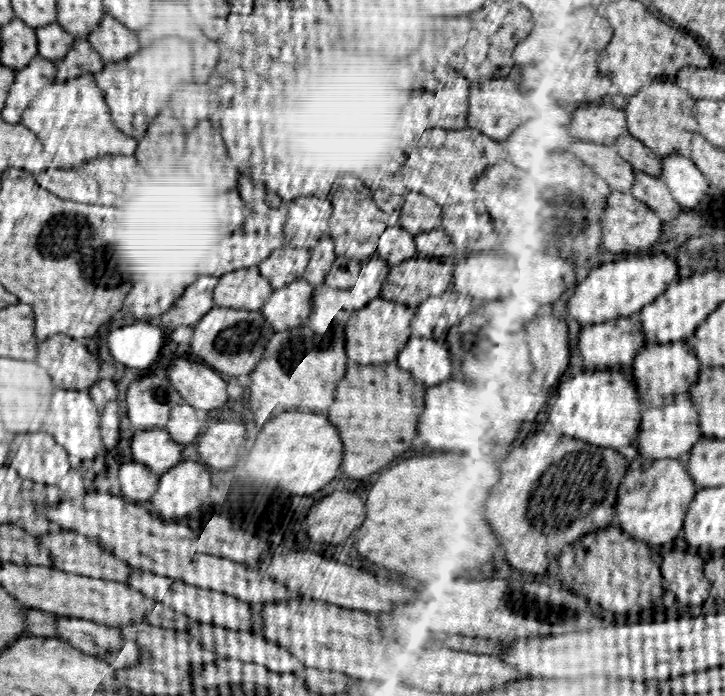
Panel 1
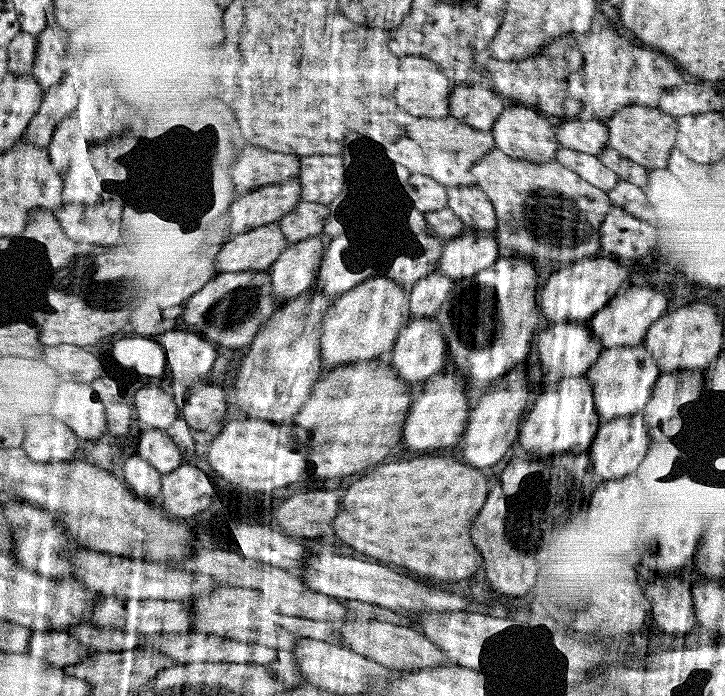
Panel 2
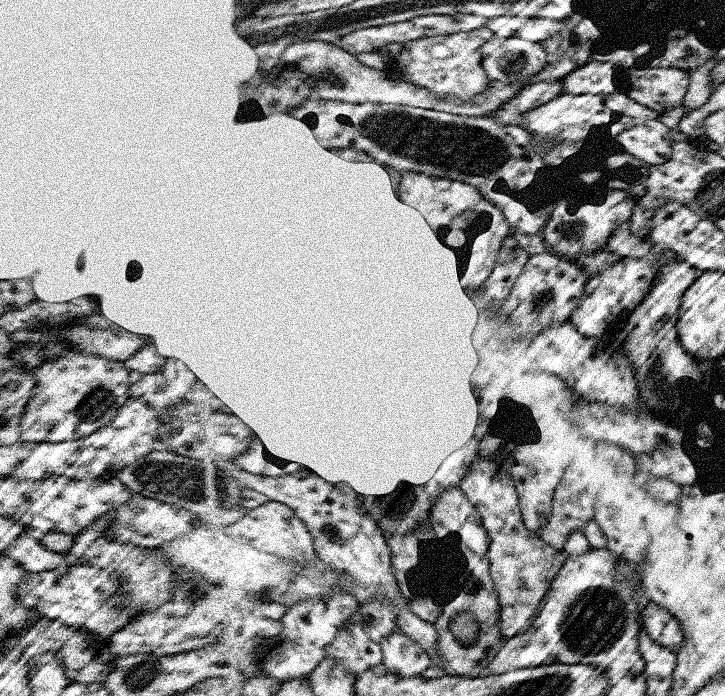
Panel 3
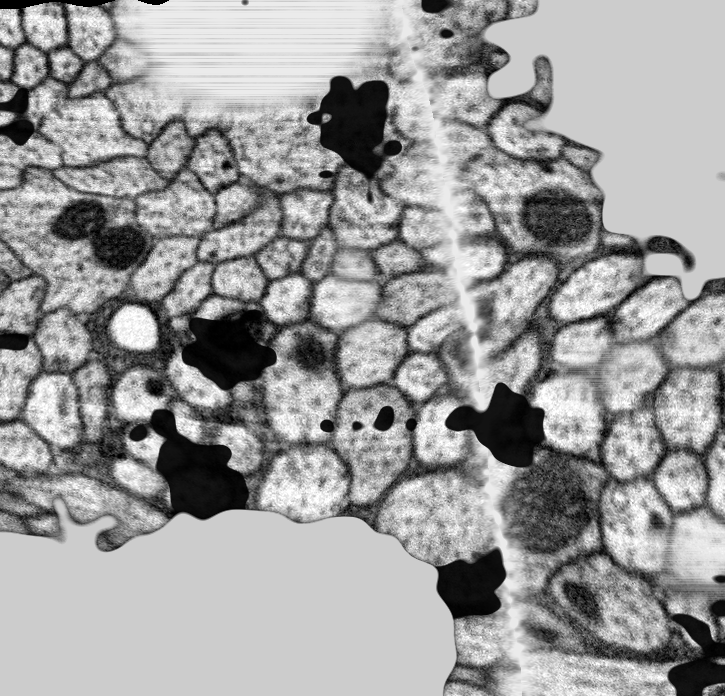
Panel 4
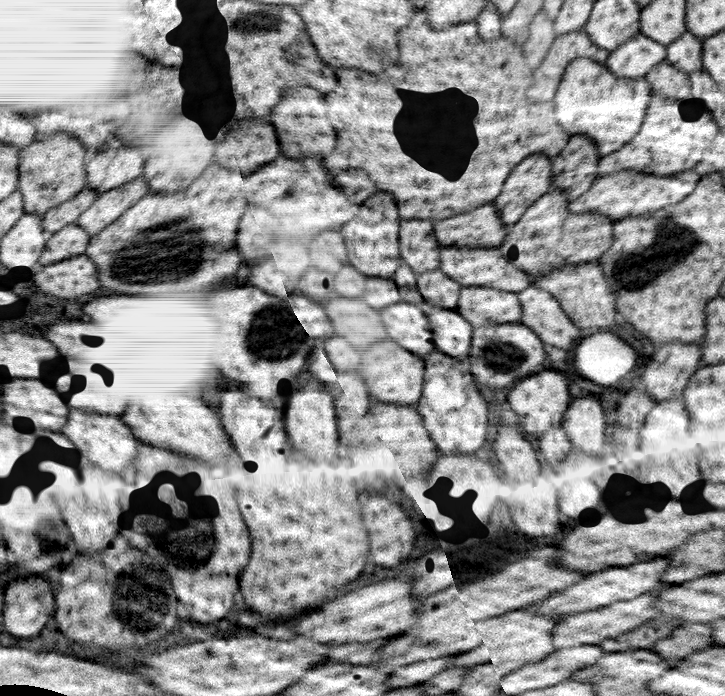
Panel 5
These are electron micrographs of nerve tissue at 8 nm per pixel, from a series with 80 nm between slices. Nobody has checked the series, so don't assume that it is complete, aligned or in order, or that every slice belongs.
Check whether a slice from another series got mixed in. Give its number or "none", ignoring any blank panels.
3

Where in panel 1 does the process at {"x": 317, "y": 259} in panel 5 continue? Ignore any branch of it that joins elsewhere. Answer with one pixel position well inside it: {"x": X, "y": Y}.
{"x": 420, "y": 214}

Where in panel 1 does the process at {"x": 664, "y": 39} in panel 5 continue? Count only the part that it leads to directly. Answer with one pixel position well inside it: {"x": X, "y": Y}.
{"x": 81, "y": 8}

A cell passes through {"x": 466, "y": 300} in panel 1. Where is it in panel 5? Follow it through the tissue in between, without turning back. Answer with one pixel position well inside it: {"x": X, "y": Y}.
{"x": 345, "y": 358}

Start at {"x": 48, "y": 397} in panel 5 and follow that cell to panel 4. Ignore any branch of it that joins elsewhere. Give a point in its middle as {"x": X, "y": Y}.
{"x": 687, "y": 409}

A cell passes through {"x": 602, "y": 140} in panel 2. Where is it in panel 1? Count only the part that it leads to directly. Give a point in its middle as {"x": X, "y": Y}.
{"x": 601, "y": 125}

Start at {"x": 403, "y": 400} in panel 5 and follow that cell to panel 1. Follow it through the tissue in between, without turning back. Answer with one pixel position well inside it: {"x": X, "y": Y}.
{"x": 376, "y": 333}

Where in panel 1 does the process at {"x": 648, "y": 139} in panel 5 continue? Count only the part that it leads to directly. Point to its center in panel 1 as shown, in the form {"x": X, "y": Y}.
{"x": 77, "y": 124}

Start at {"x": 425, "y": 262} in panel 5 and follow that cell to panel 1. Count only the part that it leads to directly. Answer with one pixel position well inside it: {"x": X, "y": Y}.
{"x": 309, "y": 220}

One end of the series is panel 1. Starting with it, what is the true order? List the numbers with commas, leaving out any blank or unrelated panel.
1, 4, 2, 5

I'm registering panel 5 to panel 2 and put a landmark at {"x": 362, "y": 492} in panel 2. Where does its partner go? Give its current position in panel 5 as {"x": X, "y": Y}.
{"x": 340, "y": 496}

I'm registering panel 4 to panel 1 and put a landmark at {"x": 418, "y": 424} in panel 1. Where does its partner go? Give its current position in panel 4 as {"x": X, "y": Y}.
{"x": 418, "y": 438}

